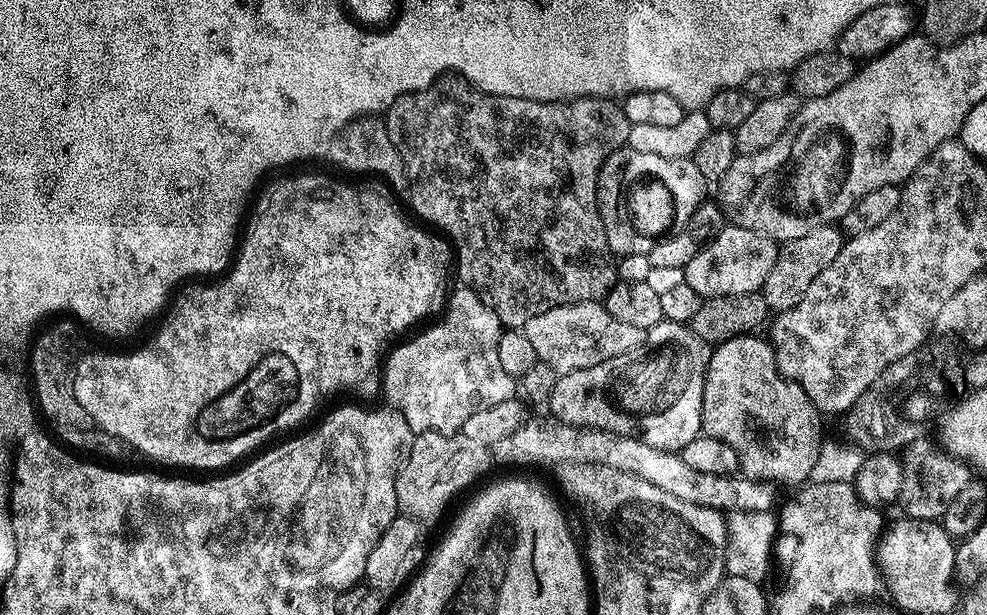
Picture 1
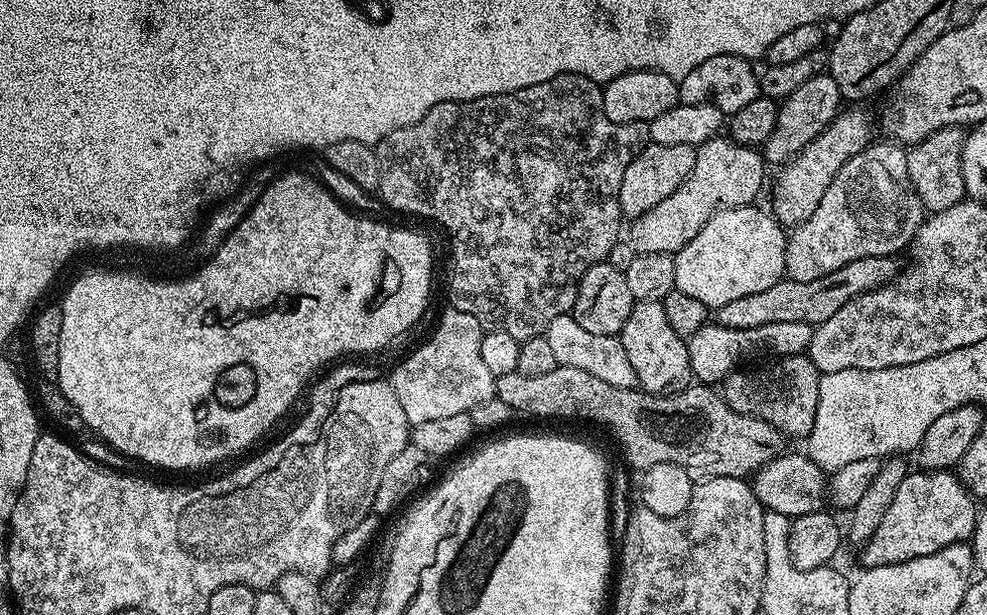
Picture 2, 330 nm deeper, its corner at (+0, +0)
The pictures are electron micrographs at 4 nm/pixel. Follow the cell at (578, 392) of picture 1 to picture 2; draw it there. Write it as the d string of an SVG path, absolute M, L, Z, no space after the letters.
M635 301L630 318L626 318L626 326L622 326L619 337L626 350L626 358L630 358L630 366L634 366L636 383L643 391L653 396L666 396L670 392L681 392L693 383L685 337L674 334L661 301Z

